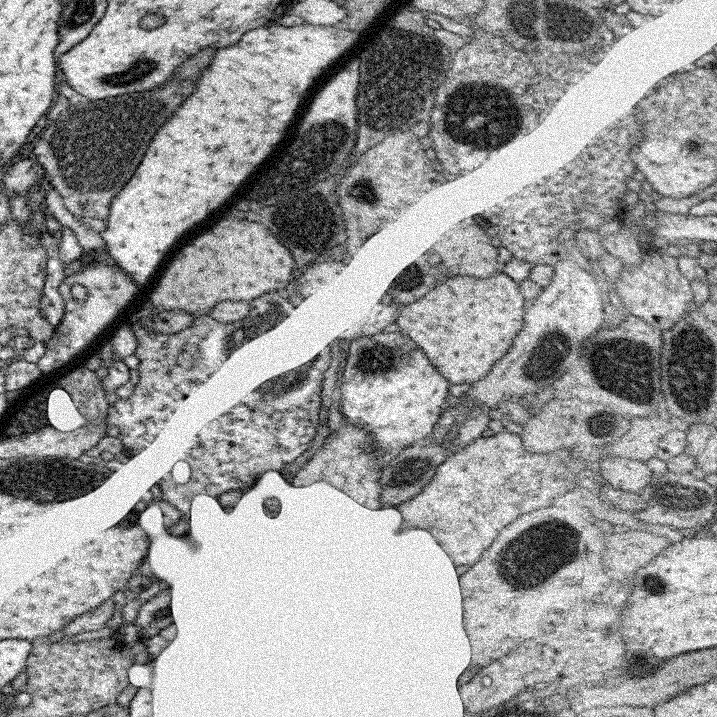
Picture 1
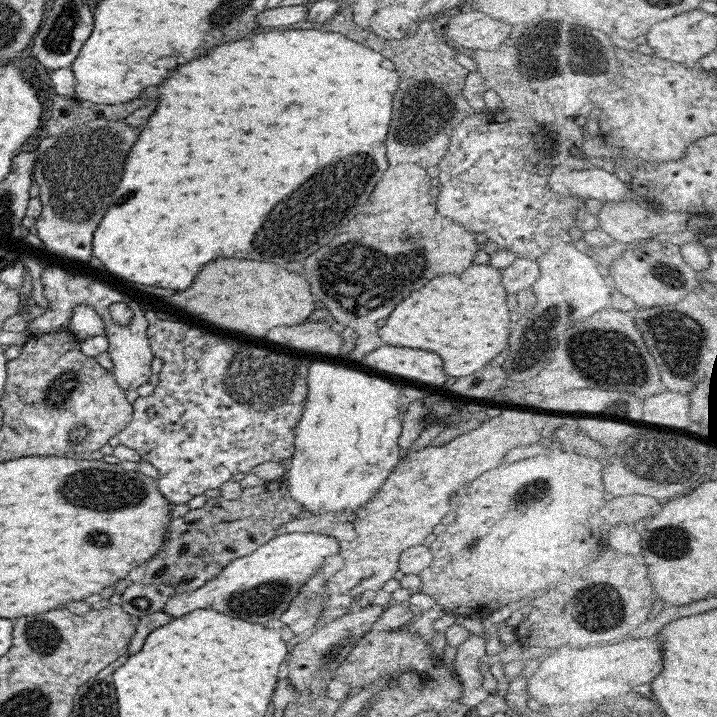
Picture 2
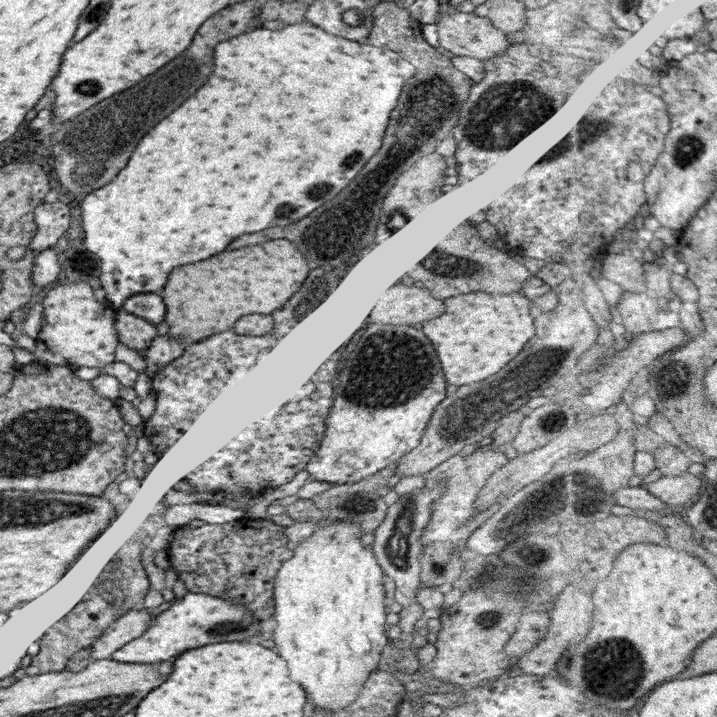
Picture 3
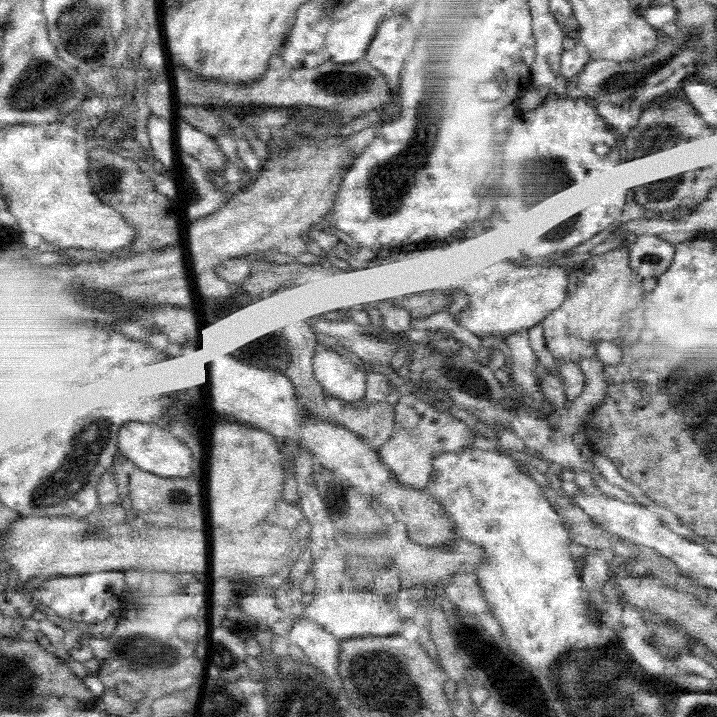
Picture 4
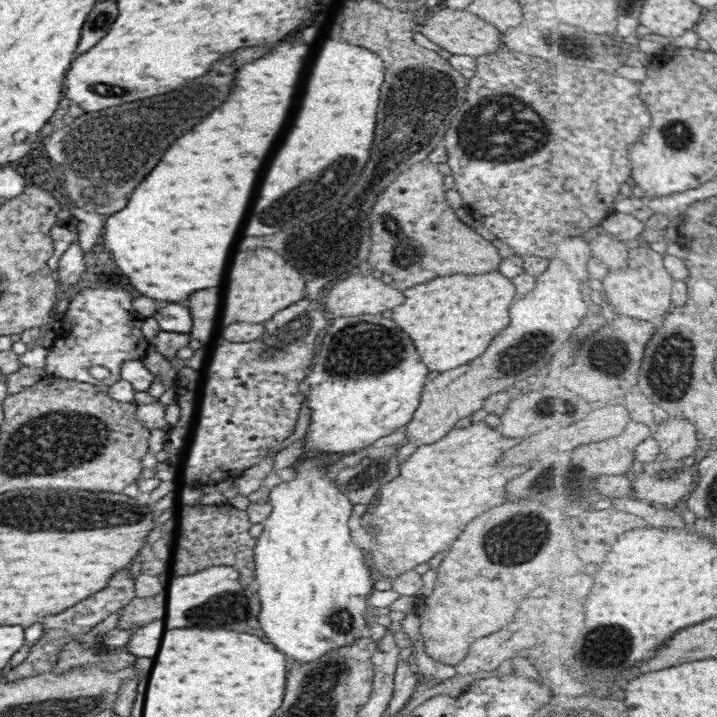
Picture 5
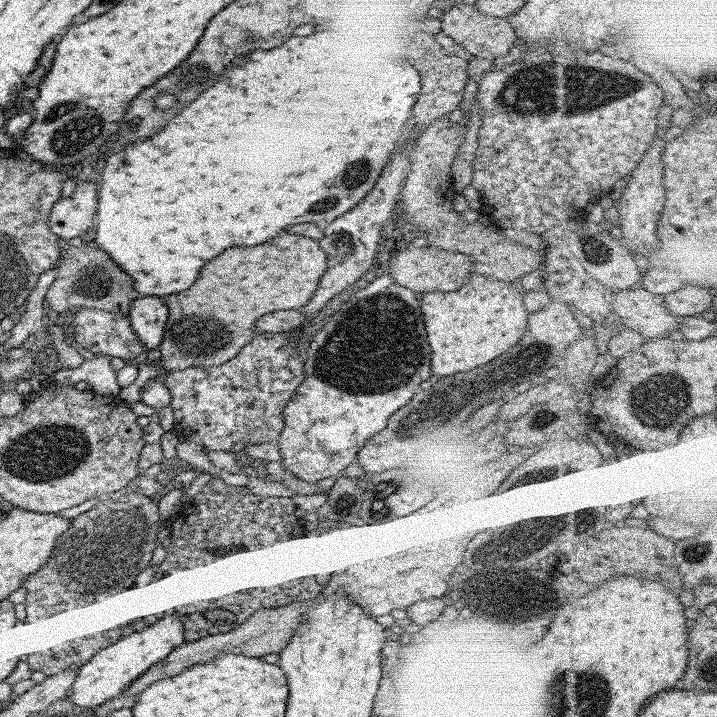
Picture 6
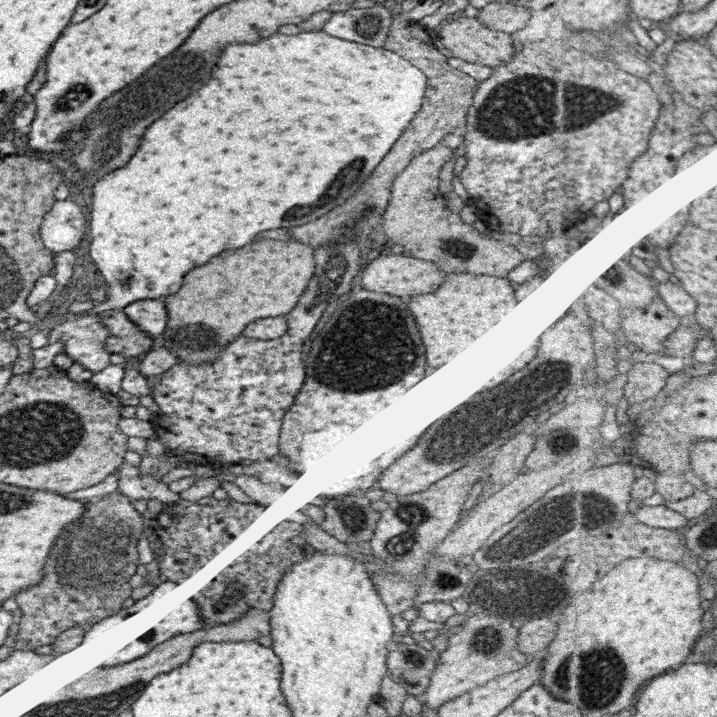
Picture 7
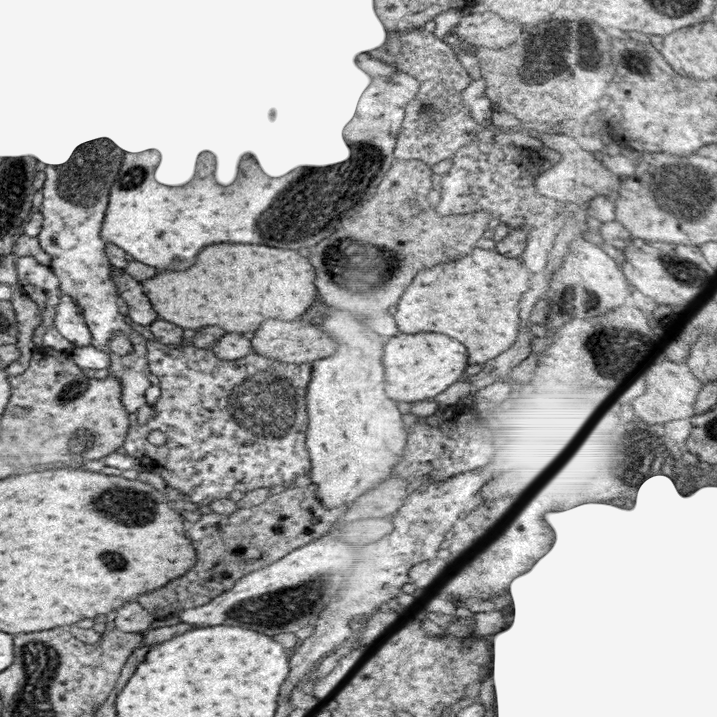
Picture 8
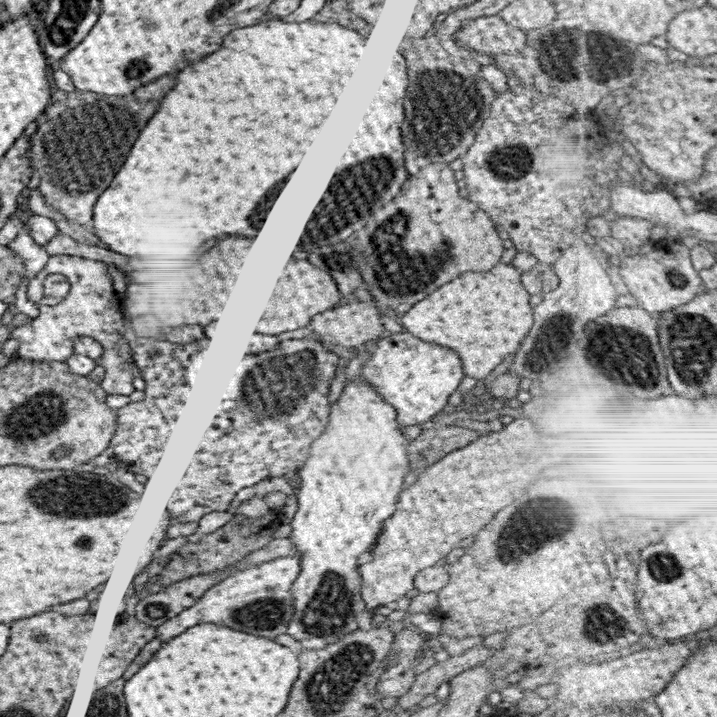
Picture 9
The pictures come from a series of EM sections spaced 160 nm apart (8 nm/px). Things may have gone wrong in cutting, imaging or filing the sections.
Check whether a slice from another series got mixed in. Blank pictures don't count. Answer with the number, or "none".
4

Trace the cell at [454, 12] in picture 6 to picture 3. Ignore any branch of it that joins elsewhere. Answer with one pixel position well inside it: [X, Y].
[464, 35]

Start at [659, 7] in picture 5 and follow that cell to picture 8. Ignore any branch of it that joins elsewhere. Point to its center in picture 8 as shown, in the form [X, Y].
[701, 52]

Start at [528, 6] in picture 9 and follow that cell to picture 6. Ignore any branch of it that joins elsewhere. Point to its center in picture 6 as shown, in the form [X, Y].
[498, 3]

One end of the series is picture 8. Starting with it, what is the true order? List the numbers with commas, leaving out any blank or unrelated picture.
8, 2, 9, 1, 5, 3, 7, 6

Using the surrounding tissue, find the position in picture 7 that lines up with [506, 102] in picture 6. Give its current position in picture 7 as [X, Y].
[507, 117]

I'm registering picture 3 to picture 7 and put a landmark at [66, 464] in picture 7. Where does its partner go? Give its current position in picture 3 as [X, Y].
[76, 478]

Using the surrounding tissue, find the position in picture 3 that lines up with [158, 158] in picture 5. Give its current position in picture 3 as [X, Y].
[135, 143]

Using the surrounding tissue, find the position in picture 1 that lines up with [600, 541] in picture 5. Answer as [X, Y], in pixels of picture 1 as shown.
[623, 563]

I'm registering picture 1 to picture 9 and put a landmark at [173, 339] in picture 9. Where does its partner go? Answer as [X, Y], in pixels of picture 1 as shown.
[164, 320]

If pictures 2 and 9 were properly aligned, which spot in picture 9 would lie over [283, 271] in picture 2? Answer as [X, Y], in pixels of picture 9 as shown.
[306, 261]

